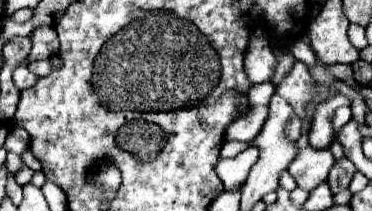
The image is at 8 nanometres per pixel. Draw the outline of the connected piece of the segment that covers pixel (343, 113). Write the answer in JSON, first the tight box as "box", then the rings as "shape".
{"box":[332,107,352,133],"shape":[[[340,107],[340,109],[336,109],[334,111],[334,115],[332,115],[332,125],[334,125],[334,133],[338,133],[348,121],[352,119],[352,115],[350,115],[350,107]]]}

